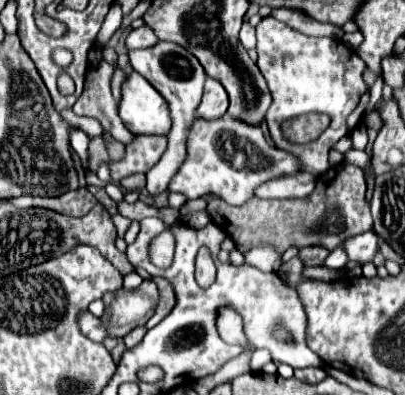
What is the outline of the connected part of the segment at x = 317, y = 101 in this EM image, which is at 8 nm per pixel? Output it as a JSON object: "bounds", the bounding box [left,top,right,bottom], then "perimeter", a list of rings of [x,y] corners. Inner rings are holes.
{"bounds":[257,17,371,173],"perimeter":[[[265,17],[257,25],[257,67],[261,69],[269,91],[273,95],[273,103],[267,113],[269,135],[279,149],[291,151],[303,159],[303,167],[309,173],[325,173],[329,169],[329,149],[341,137],[349,135],[359,121],[363,119],[371,93],[367,83],[363,83],[365,63],[349,49],[343,41],[333,37],[307,37],[287,23],[277,21],[275,17]],[[303,113],[327,113],[331,117],[331,125],[321,133],[319,139],[309,143],[291,143],[285,139],[281,125],[293,117]]]}

